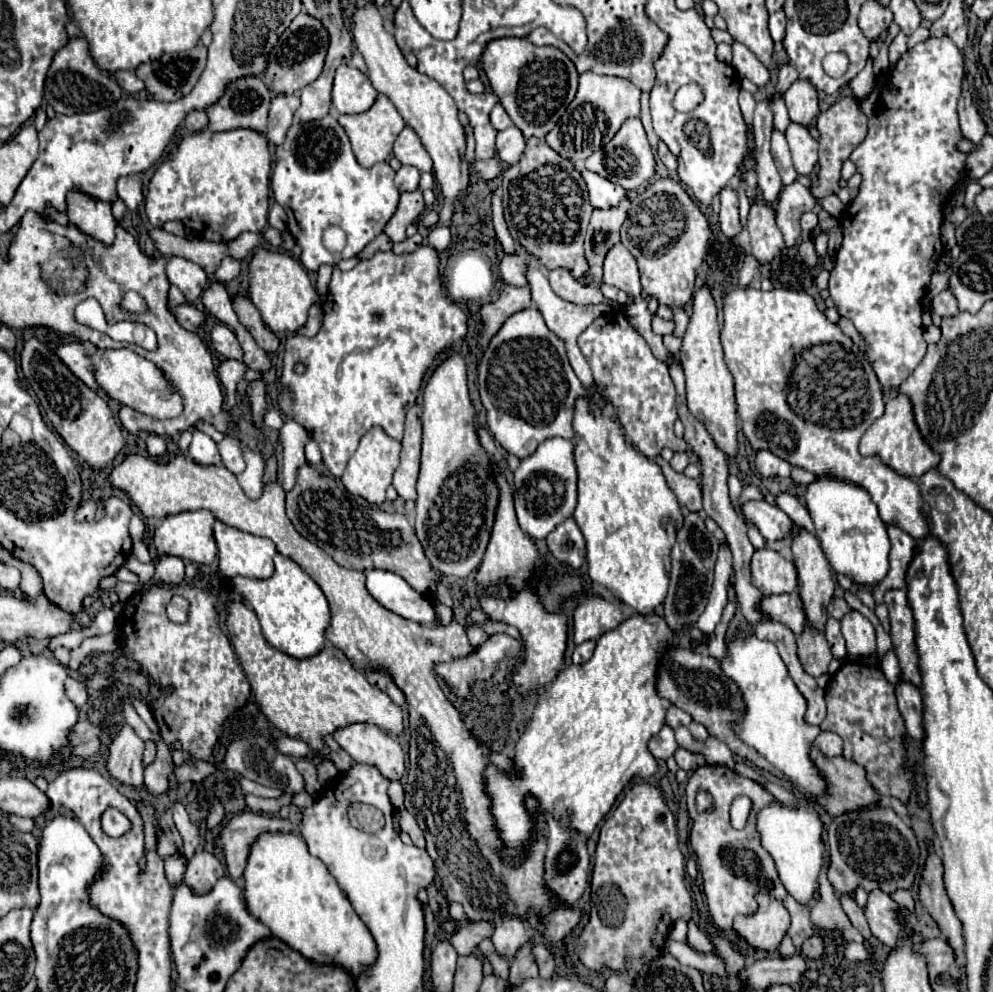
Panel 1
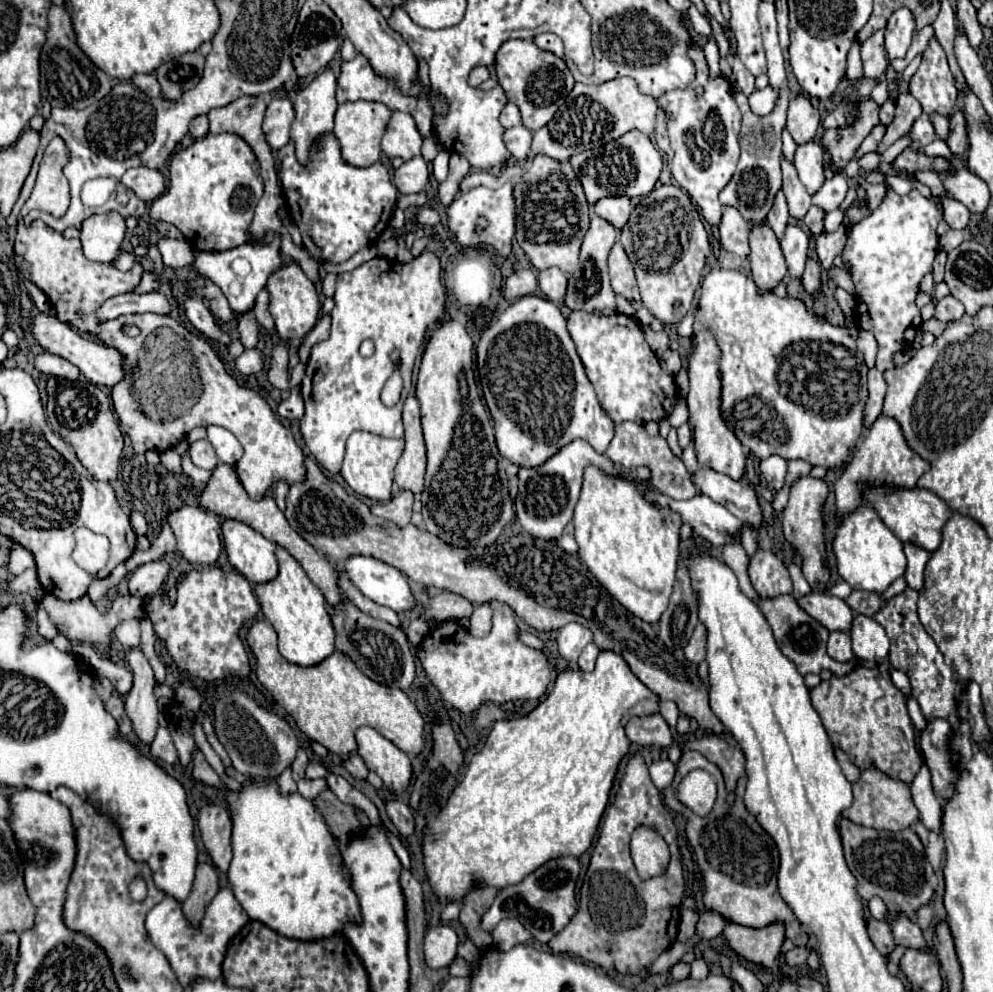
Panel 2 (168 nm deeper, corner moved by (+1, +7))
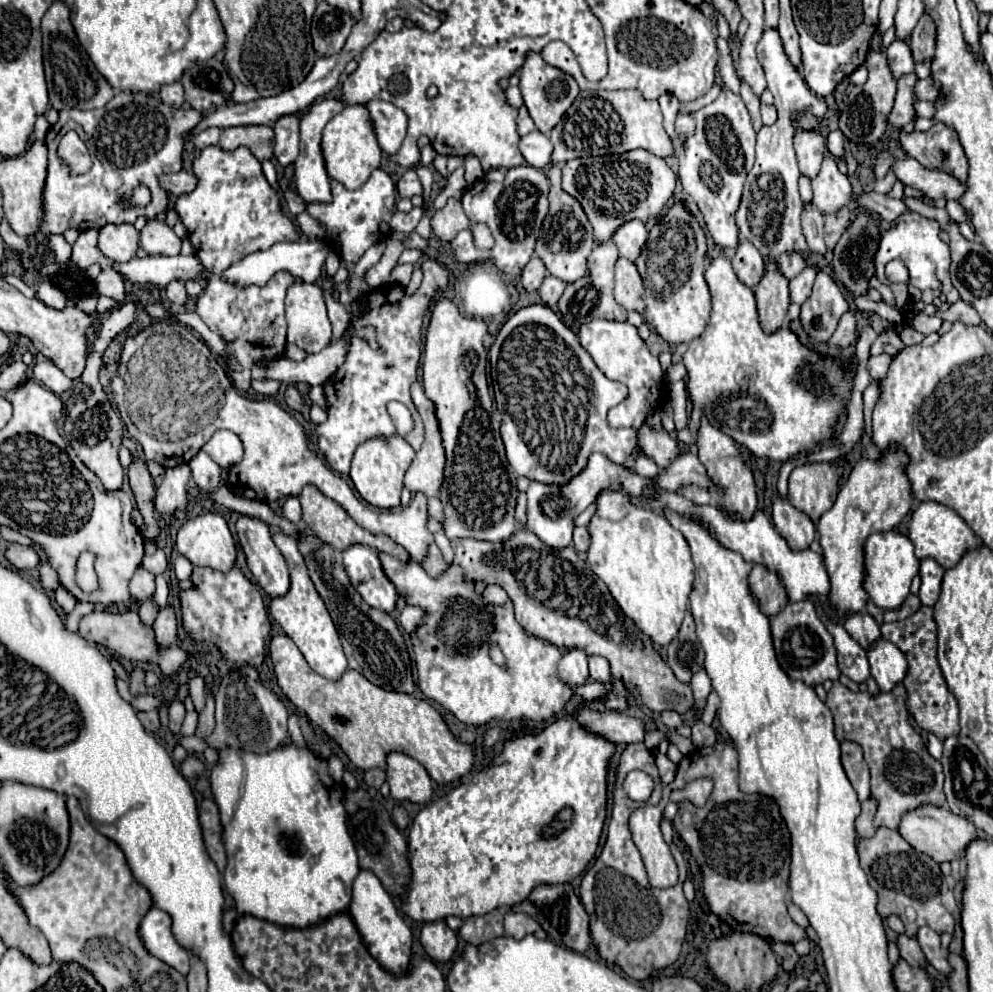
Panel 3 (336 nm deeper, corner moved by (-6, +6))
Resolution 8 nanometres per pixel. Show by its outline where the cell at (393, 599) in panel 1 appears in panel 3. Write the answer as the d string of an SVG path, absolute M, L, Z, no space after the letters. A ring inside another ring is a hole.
M350 546L344 552L344 568L358 594L372 608L392 614L396 610L398 590L382 570L378 552L370 546Z

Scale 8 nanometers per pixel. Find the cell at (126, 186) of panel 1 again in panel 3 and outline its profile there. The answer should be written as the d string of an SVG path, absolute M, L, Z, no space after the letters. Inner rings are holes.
M180 170L180 172L174 172L174 174L166 174L166 176L158 176L158 180L162 180L162 188L166 188L166 192L170 196L188 194L196 186L194 174L186 172L186 170Z

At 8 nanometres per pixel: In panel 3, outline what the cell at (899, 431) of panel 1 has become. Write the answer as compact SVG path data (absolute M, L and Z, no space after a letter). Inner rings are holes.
M890 444L886 452L880 452L878 460L858 460L848 474L846 484L840 486L834 506L818 522L818 540L824 548L824 564L832 584L830 602L846 614L862 612L868 602L868 594L862 586L862 548L866 536L872 532L886 532L900 526L912 510L914 496L910 480L906 476L906 464L910 464L910 456L900 444Z

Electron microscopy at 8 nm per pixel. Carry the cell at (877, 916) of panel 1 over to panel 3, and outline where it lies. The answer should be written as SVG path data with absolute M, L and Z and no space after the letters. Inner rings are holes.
M920 928L918 936L916 936L926 960L944 976L950 974L950 964L946 960L946 956L942 956L942 946L940 946L940 934L934 932L932 928Z

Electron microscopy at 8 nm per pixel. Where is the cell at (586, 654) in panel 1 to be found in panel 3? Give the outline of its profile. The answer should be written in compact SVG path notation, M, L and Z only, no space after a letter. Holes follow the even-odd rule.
M590 656L590 678L598 680L598 682L610 682L612 674L610 674L610 664L606 658L602 656Z

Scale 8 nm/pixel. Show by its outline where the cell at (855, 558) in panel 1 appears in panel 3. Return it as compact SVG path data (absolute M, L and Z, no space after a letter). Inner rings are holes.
M898 528L888 530L888 532L874 532L866 538L864 544L864 590L868 592L870 600L886 610L898 608L904 598L910 592L910 582L918 574L920 560L914 554L914 544L910 542L908 536L900 534Z

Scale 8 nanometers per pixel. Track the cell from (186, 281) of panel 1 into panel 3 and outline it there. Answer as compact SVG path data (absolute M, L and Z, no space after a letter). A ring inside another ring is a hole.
M148 220L140 232L140 244L146 254L178 256L182 242L162 220Z

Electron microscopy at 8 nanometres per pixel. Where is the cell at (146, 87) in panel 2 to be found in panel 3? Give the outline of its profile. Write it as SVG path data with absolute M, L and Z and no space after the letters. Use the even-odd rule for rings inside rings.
M174 82L174 84L166 84L160 88L160 98L164 104L170 106L182 106L184 104L184 92L182 92L182 84Z

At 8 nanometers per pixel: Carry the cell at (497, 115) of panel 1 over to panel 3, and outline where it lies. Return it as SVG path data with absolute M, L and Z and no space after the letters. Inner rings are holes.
M522 106L520 108L520 114L518 114L518 134L520 136L524 136L524 134L528 134L528 132L532 132L536 126L534 126L534 122L532 122L532 118L530 118L530 114L528 114L528 110Z

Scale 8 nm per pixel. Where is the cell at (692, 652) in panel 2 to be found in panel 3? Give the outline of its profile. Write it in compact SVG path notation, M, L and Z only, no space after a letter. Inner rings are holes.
M702 668L702 672L696 672L696 674L692 676L690 686L692 686L694 698L696 698L696 718L700 718L700 716L702 716L702 710L704 710L704 700L706 700L706 696L708 696L710 690L712 690L710 678L708 678L708 674L704 672L704 668Z

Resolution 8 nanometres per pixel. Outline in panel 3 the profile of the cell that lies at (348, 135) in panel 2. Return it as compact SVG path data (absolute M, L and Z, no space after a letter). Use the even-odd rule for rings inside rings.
M344 106L324 128L322 136L322 152L326 160L328 176L342 182L346 188L360 188L372 170L376 170L382 162L382 150L374 136L374 122L370 120L370 112L366 106Z

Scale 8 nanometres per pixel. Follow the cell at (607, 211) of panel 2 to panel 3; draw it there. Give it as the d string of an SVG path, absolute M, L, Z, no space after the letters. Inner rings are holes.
M628 220L626 224L622 224L622 228L618 228L618 232L614 232L612 240L618 246L620 256L634 262L640 254L640 248L646 242L646 236L648 230L646 224L642 224L642 220Z

